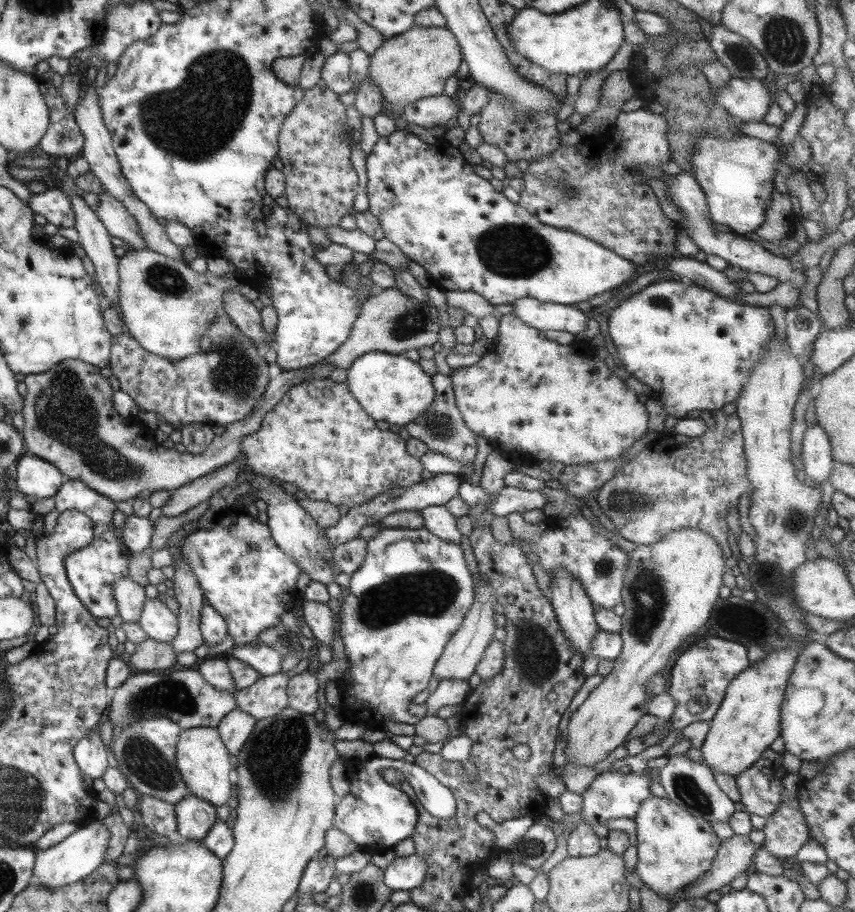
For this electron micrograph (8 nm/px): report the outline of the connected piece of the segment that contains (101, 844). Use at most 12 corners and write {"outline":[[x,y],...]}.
{"outline":[[101,820],[35,853],[31,883],[61,888],[104,861]]}

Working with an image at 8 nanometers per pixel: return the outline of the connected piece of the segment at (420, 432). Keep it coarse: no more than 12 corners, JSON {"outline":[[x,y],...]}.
{"outline":[[430,376],[433,402],[404,426],[429,451],[472,473],[474,432],[461,418],[452,383]]}

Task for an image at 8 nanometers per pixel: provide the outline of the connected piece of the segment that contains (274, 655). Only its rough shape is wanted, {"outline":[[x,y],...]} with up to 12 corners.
{"outline":[[258,640],[233,647],[231,658],[260,676],[281,672],[282,657]]}

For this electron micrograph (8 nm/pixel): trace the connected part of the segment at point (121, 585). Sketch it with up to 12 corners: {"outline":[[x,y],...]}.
{"outline":[[119,578],[112,594],[119,618],[136,623],[146,600],[144,588]]}

